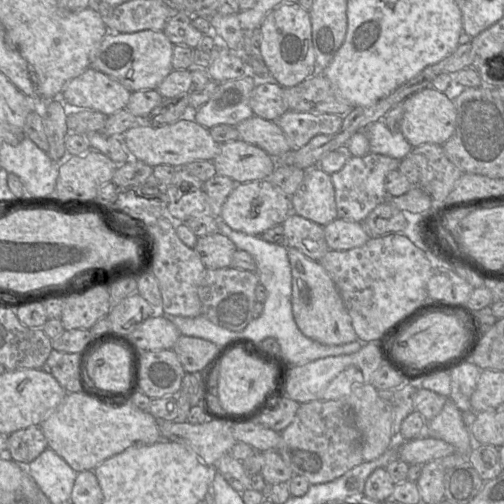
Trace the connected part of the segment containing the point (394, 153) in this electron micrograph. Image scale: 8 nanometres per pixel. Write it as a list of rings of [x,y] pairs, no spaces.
[[[384,121],[371,123],[363,130],[369,139],[371,153],[402,160],[414,148],[401,131],[390,131]]]

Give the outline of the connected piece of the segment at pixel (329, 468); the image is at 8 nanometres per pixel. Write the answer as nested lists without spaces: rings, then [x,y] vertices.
[[[348,398],[300,404],[293,421],[280,434],[278,452],[284,463],[294,475],[306,478],[311,485],[330,482],[364,462],[362,435],[356,426],[354,411]]]

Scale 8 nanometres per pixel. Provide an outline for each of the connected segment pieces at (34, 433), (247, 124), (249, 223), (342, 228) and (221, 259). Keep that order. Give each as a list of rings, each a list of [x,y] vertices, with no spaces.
[[[31,425],[7,436],[6,455],[20,465],[27,465],[46,448],[47,440],[39,425]]]
[[[252,116],[235,126],[240,140],[263,149],[271,157],[280,157],[291,150],[287,138],[275,121]]]
[[[268,179],[238,183],[222,205],[218,218],[235,231],[259,236],[273,226],[282,224],[290,215],[290,197]]]
[[[336,218],[324,228],[324,235],[330,250],[349,250],[363,246],[370,236],[362,223]]]
[[[216,232],[198,237],[193,248],[207,269],[228,268],[236,245],[225,235]]]

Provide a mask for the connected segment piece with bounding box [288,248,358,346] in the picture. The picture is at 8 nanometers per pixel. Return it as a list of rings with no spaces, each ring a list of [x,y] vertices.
[[[288,248],[292,272],[292,312],[299,330],[308,338],[325,345],[343,345],[358,340],[340,293],[319,261]]]

